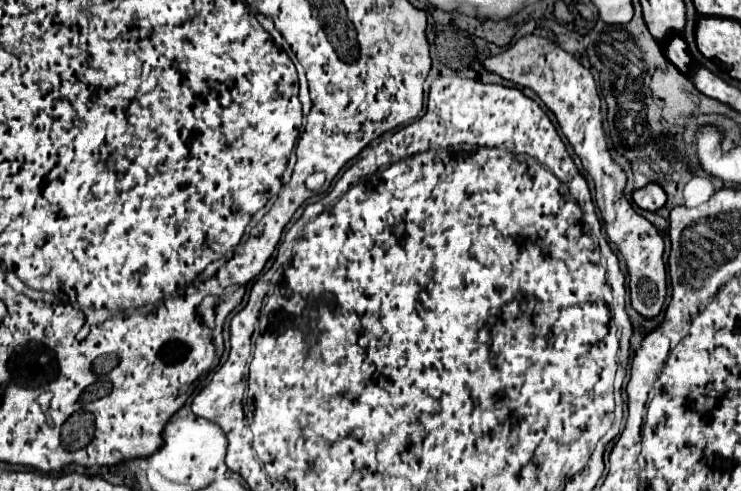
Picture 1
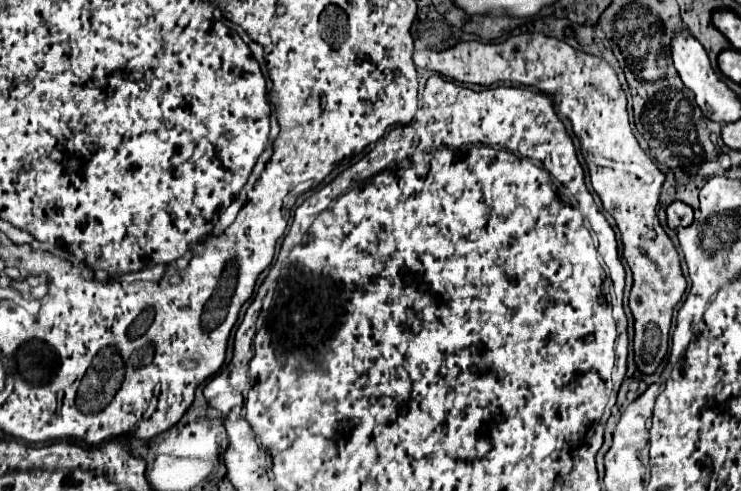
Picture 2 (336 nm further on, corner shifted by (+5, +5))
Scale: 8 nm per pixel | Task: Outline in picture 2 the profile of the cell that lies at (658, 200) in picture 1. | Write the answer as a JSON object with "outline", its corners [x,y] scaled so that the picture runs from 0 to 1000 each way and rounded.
{"outline":[[[911,409],[900,422],[900,454],[906,466],[914,466],[914,462],[930,462],[935,450],[938,450],[938,430],[919,413],[919,409]]]}

